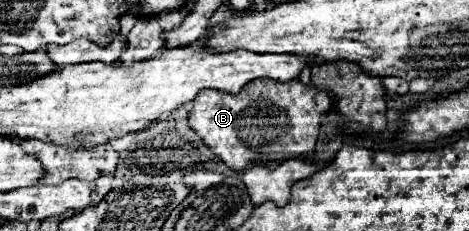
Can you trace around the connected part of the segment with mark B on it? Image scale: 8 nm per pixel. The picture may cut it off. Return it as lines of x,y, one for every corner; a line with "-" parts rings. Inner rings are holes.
255,79
237,95
213,89
201,91
189,111
189,125
233,171
243,171
251,163
269,163
269,167
273,167
291,157
311,157
315,153
315,139
321,119
331,107
331,97
327,91
313,85
303,85
297,79
287,85
273,79
-
287,85
291,87
291,97
287,97
-
279,87
283,89
279,91
-
253,119
261,121
249,123

